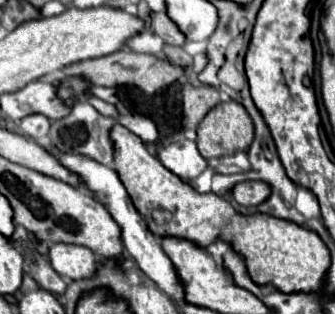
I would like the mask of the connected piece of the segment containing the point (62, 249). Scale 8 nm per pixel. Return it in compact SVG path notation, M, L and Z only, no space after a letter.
M55 243L49 247L51 267L65 279L85 279L95 273L95 255L83 245Z

